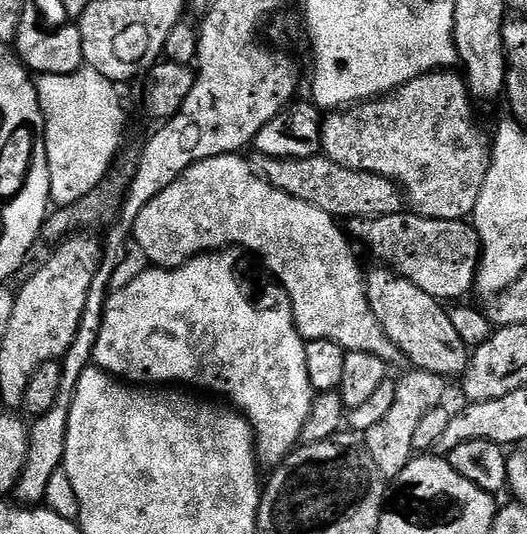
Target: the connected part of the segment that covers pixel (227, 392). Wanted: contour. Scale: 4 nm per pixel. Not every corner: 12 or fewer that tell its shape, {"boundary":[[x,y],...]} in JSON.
{"boundary":[[238,247],[147,267],[107,298],[94,364],[184,381],[300,444],[313,390],[289,295]]}

